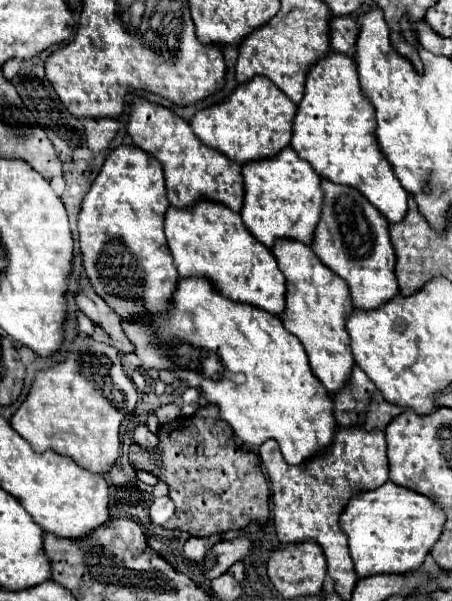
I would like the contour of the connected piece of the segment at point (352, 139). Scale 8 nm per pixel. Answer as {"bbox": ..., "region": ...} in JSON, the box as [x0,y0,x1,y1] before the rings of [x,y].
{"bbox":[290,52,408,224],"region":[[[330,52],[308,72],[306,94],[294,116],[290,146],[300,158],[312,164],[320,178],[356,188],[390,224],[400,222],[408,212],[408,194],[394,176],[392,166],[380,154],[374,106],[362,94],[356,62],[352,58]]]}

